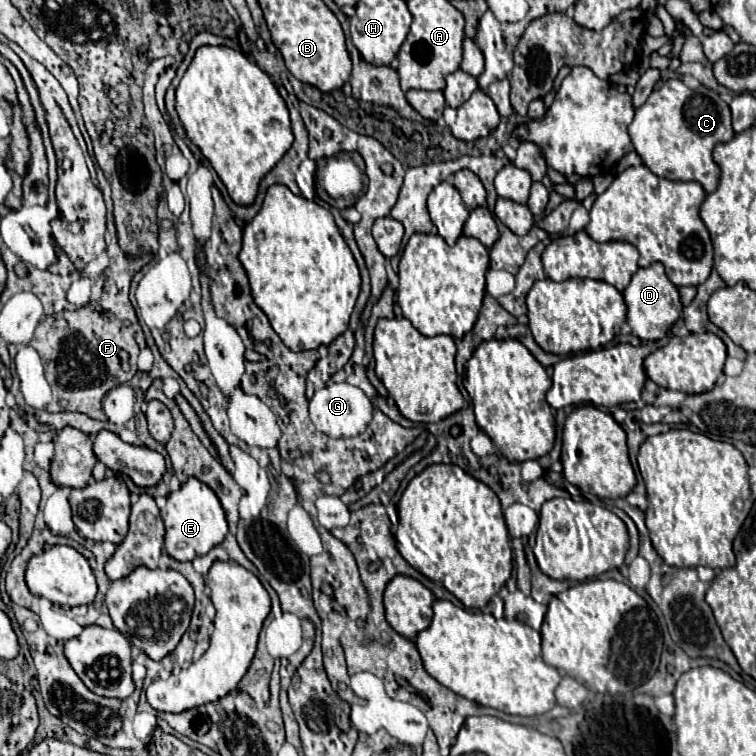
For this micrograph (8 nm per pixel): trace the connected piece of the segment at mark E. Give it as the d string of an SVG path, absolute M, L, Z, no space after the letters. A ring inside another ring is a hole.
M195 477L181 485L179 491L169 493L167 505L161 509L161 517L167 529L165 549L177 561L193 561L195 557L209 553L227 535L227 519L223 507L219 505L219 499L205 483Z

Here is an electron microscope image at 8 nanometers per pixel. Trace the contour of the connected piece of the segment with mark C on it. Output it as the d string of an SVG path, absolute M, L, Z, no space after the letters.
M669 79L661 89L655 89L635 111L629 125L635 151L655 175L671 181L697 181L707 193L713 193L719 185L719 167L711 157L713 147L731 141L733 135L729 105L717 91L703 85L689 89L681 79Z

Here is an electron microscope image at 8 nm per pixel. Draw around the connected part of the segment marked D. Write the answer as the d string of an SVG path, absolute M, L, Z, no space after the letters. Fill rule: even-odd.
M653 263L647 269L639 269L633 275L627 289L623 291L623 297L627 303L627 323L631 325L633 335L637 335L643 341L663 339L683 311L679 289L669 281L661 263Z

